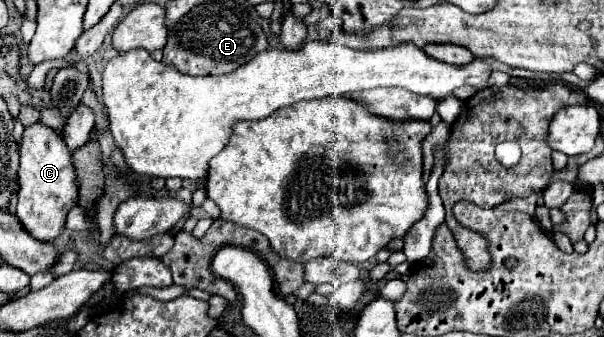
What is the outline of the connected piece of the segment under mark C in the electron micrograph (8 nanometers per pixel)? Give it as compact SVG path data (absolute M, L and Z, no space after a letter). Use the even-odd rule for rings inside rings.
M33 124L25 128L23 142L19 146L21 166L19 166L19 204L17 218L27 228L27 232L39 242L53 242L65 230L65 218L69 210L77 204L79 184L71 162L71 152L61 134L55 130Z

